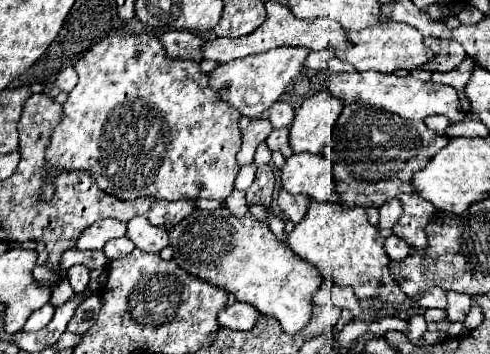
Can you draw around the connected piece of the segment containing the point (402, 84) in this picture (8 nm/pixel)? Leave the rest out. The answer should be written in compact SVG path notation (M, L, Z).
M353 71L353 73L333 75L325 83L325 87L329 87L345 103L361 101L367 105L389 109L391 113L397 113L405 119L425 119L427 115L439 113L439 115L445 115L451 123L461 123L461 121L467 121L467 117L471 115L467 109L461 107L459 95L453 87L433 83L433 81L421 81L421 79L415 79L411 75L397 77L397 75L383 75L383 73L375 73L375 71L365 71L365 73Z

